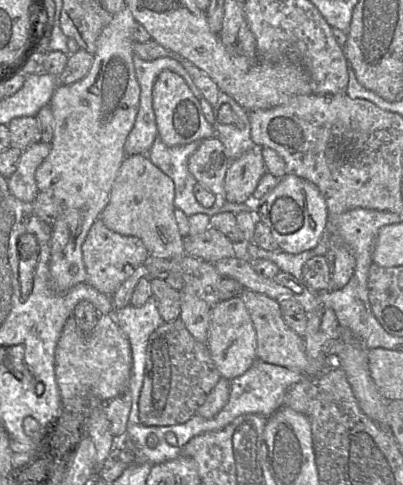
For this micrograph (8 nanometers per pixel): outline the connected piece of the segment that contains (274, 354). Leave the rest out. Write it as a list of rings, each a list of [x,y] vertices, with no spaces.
[[[245,288],[239,296],[243,300],[256,330],[257,358],[269,364],[303,372],[307,376],[309,361],[305,352],[305,340],[286,324],[279,301]]]

